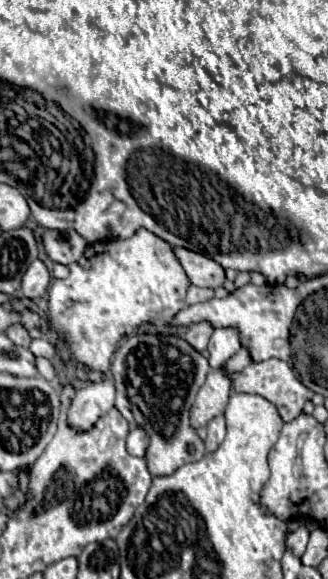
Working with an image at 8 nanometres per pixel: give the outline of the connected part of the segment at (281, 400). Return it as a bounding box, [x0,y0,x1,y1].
[232,358,312,422]

